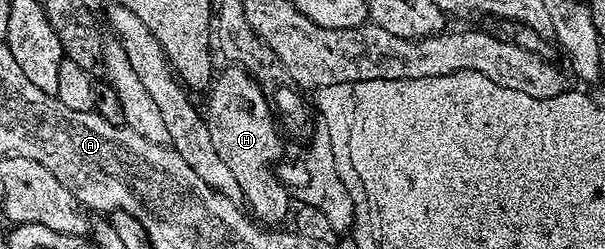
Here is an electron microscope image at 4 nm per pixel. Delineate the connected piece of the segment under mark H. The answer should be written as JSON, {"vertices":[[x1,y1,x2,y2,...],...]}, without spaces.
{"vertices":[[225,66,212,81,207,95,209,112,206,111,204,117,210,128,212,145,239,182,243,201,249,204,252,219,262,225,279,223,289,212,289,192,273,169,273,163,281,152,281,140,273,125,270,101,269,104,265,101,266,93,244,68]]}

